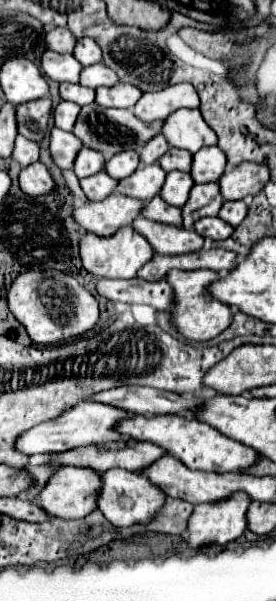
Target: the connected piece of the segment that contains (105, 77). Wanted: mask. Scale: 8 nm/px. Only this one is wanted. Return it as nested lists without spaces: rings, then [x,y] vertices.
[[[91,64],[91,66],[85,66],[81,76],[79,76],[79,84],[83,86],[89,86],[89,88],[99,88],[99,86],[113,86],[117,84],[119,78],[117,74],[107,68],[105,64]]]

